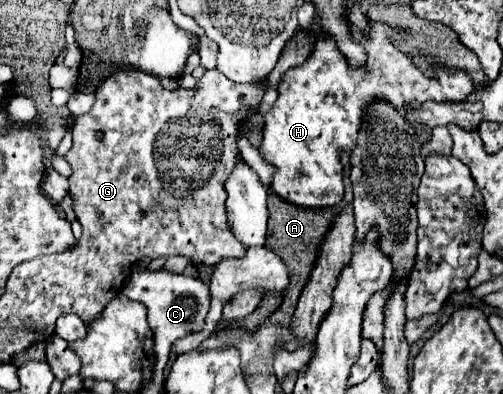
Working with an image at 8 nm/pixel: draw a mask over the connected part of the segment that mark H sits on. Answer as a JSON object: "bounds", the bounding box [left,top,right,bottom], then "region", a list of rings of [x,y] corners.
{"bounds":[261,20,473,208],"region":[[[367,20],[367,36],[365,32],[351,24],[355,28],[355,40],[367,48],[367,62],[365,66],[351,66],[347,64],[347,58],[331,44],[331,40],[317,38],[313,44],[311,54],[307,60],[295,68],[291,68],[281,84],[279,84],[279,98],[273,104],[273,108],[265,116],[265,128],[263,128],[263,142],[261,142],[261,154],[269,164],[277,166],[277,174],[271,182],[271,190],[279,194],[283,200],[297,204],[301,208],[327,208],[335,206],[343,198],[343,166],[341,166],[341,154],[353,152],[363,118],[371,104],[375,102],[387,102],[393,106],[399,116],[407,116],[407,112],[413,106],[425,104],[425,102],[443,102],[443,100],[465,100],[473,92],[473,80],[469,72],[465,70],[449,70],[443,64],[429,64],[429,70],[435,74],[433,78],[425,76],[413,62],[413,56],[407,56],[401,52],[401,48],[395,44],[395,40],[403,40],[407,32],[403,28],[391,28],[389,24],[371,24]]]}

